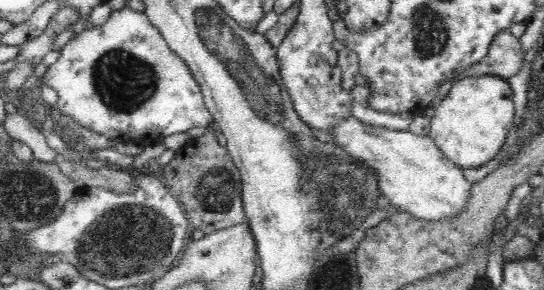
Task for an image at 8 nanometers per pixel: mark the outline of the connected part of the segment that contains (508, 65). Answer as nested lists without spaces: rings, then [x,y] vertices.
[[[509,29],[501,31],[494,38],[484,59],[470,65],[468,69],[456,71],[449,80],[457,82],[464,77],[485,74],[500,76],[508,80],[513,75],[517,75],[524,65],[525,53],[526,51],[521,48],[520,40],[514,37]]]

